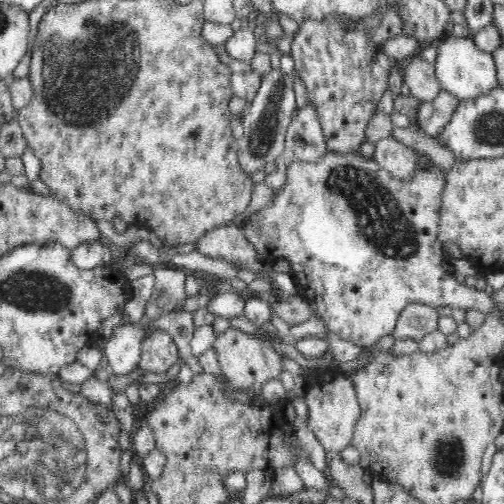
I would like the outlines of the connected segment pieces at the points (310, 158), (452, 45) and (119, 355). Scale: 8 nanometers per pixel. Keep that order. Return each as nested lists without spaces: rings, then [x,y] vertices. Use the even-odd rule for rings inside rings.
[[[307,102],[297,109],[287,131],[285,148],[275,160],[276,170],[265,176],[265,183],[274,192],[283,187],[287,166],[294,161],[315,163],[327,152],[325,137],[318,119],[317,108]]]
[[[445,36],[434,44],[438,52],[435,73],[441,90],[456,95],[459,100],[468,100],[499,87],[496,78],[496,64],[492,54],[479,50],[472,38]]]
[[[120,322],[113,328],[111,338],[105,342],[102,352],[114,372],[113,376],[128,374],[138,368],[144,340],[144,327]]]

